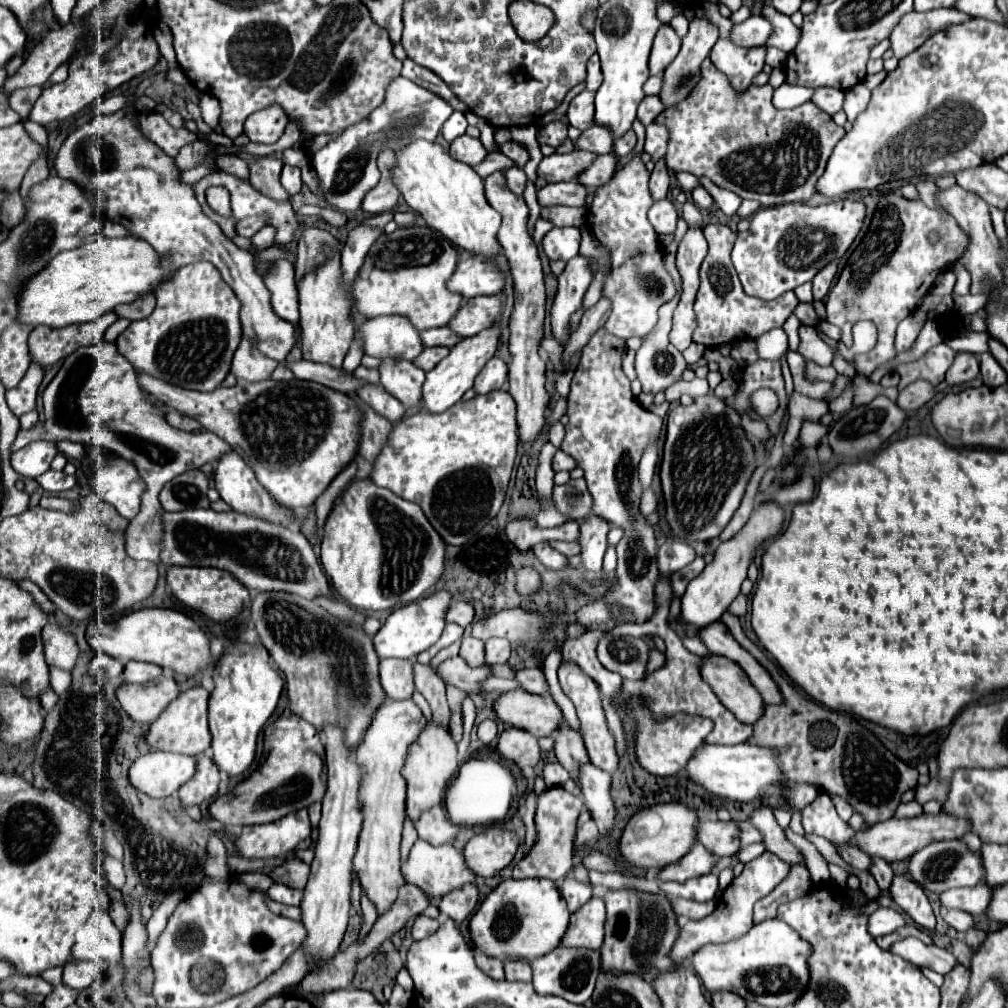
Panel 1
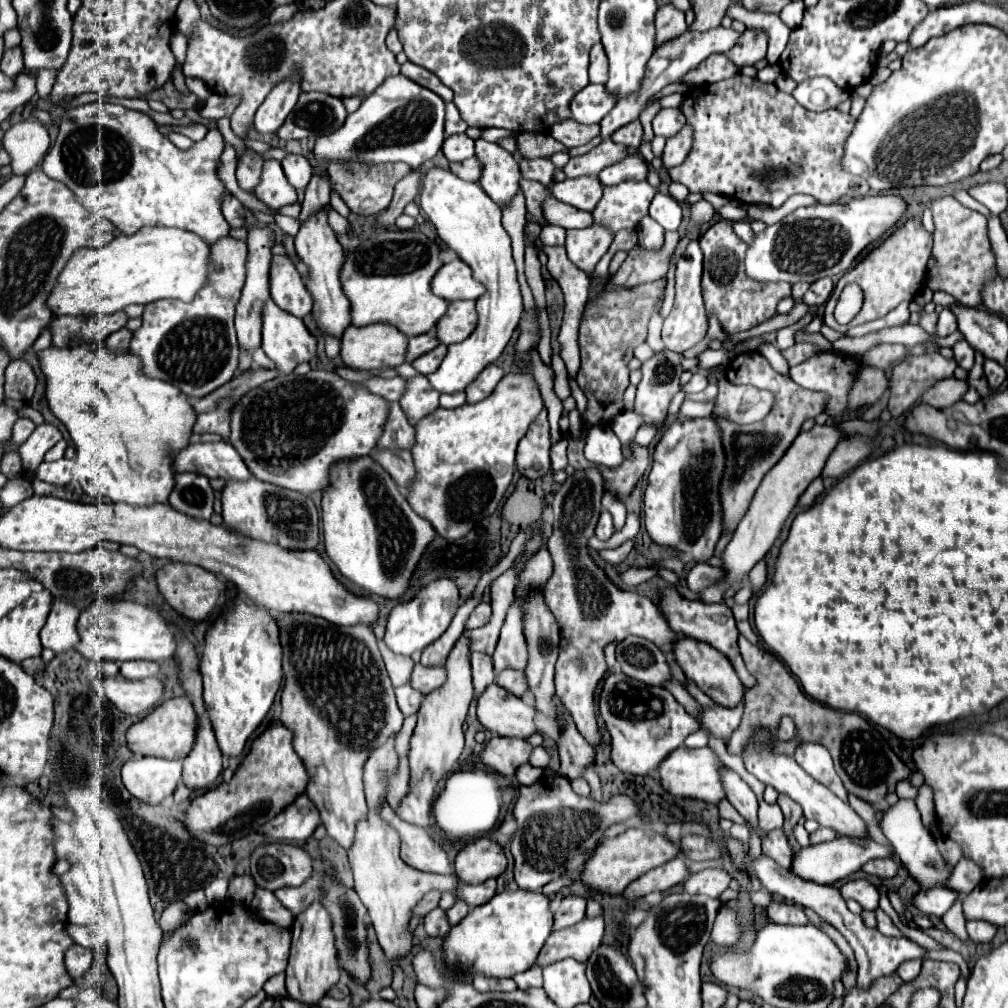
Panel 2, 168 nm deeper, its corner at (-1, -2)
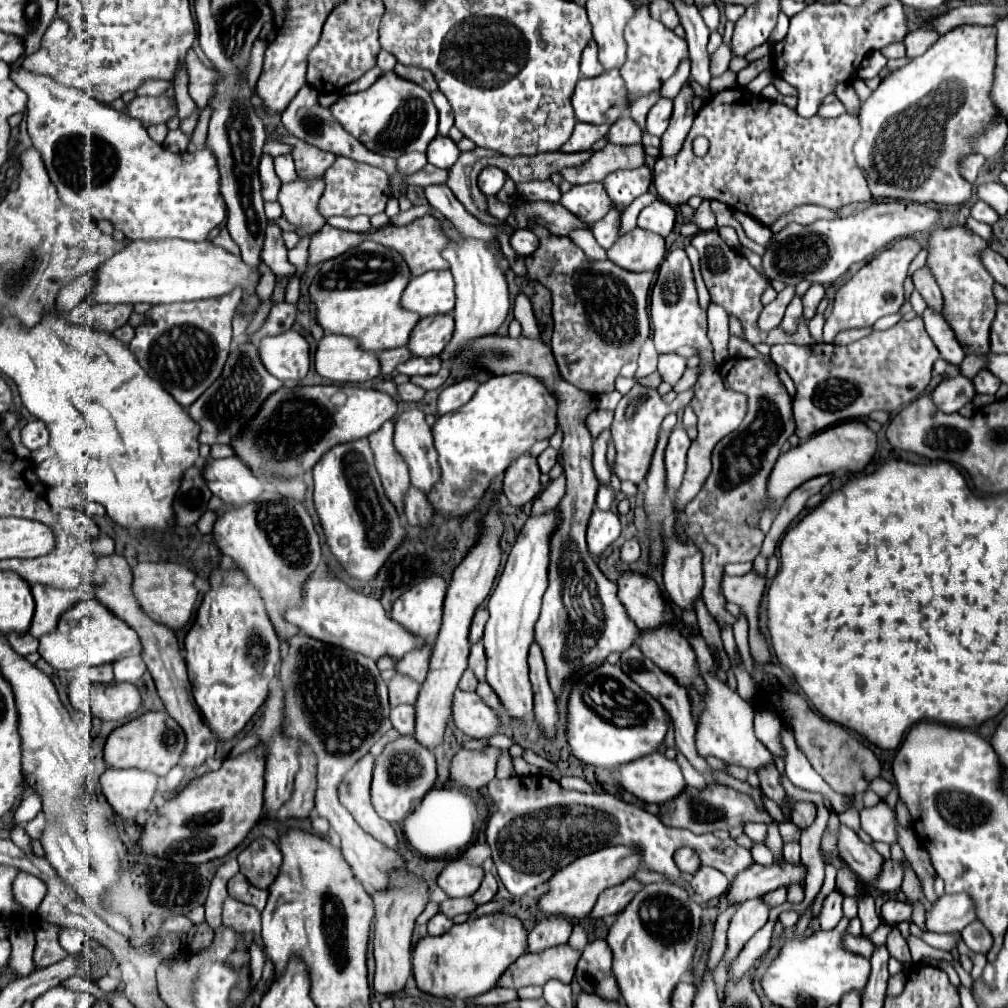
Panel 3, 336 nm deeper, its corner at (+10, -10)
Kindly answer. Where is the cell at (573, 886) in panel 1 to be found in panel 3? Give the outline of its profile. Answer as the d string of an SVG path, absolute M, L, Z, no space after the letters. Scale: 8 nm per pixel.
M547 916L535 924L529 932L529 948L527 952L541 952L551 946L565 944L571 934L571 922L563 916Z

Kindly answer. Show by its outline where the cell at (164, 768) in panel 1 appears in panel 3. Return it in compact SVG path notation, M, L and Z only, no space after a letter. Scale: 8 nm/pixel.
M107 768L99 782L113 810L129 820L151 806L159 786L159 776L137 768Z

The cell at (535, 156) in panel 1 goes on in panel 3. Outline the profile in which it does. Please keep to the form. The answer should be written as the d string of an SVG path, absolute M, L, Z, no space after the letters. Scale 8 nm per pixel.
M573 228L569 234L567 234L583 252L585 256L589 256L591 260L605 260L607 258L607 252L595 244L595 238L591 234L589 228Z

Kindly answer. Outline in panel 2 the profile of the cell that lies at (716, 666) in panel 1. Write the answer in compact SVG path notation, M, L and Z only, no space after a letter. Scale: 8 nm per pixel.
M680 636L672 644L672 654L676 658L676 664L686 674L686 678L692 680L716 704L720 704L720 706L736 706L742 700L744 690L742 690L740 678L736 676L736 672L732 672L732 666L728 664L728 660L724 660L724 656L720 656L720 652L716 652L712 646L708 646L704 642L690 640L688 636Z

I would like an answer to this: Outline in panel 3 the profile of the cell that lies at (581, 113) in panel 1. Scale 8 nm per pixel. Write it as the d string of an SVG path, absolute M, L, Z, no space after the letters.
M619 70L601 74L597 78L579 80L573 94L573 110L577 122L613 124L625 114L627 98Z

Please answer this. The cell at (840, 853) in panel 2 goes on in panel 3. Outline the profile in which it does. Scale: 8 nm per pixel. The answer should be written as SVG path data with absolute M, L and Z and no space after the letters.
M787 860L773 862L771 866L753 864L731 882L727 896L729 900L741 904L749 898L759 898L781 886L789 888L791 884L803 884L805 878L807 878L805 864L793 864Z

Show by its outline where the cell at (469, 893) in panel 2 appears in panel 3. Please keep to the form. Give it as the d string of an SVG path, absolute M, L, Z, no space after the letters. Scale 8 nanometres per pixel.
M485 874L479 890L471 896L471 900L475 900L475 904L487 904L489 900L493 900L497 894L497 880L491 874Z

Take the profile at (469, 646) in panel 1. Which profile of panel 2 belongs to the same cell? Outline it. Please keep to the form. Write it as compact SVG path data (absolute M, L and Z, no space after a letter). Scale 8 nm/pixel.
M472 652L472 678L474 678L474 694L480 696L480 692L484 692L484 688L488 684L494 682L494 666L492 666L492 658L484 656L480 652Z

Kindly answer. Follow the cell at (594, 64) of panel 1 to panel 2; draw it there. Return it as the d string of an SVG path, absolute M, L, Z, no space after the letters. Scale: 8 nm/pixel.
M594 44L590 50L590 82L606 84L608 82L608 58L602 44Z

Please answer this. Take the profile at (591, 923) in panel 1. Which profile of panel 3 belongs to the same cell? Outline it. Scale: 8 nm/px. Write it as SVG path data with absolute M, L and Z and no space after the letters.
M561 944L557 948L547 948L545 952L527 952L519 956L507 972L501 976L497 986L503 988L523 988L523 986L543 986L549 978L557 978L565 984L571 982L575 974L575 966L581 952L573 950L569 944Z

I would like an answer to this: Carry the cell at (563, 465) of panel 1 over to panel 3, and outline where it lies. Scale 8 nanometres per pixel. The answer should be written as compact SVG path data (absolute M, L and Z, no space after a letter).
M547 448L543 450L539 456L537 456L537 462L539 462L539 468L543 474L549 474L549 470L557 464L557 450L555 448Z

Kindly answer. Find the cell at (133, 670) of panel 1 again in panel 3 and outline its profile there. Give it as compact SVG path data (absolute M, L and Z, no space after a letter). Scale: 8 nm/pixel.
M131 656L131 658L123 658L119 662L113 664L115 670L115 680L121 682L137 682L143 674L145 674L145 662L141 660L141 656Z

